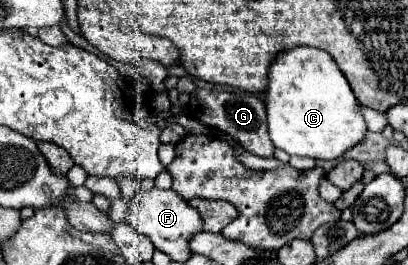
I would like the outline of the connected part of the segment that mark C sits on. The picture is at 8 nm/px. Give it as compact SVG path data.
M295 46L273 58L265 88L265 112L273 146L291 156L333 160L361 142L367 132L361 104L347 78L325 50L311 46Z

